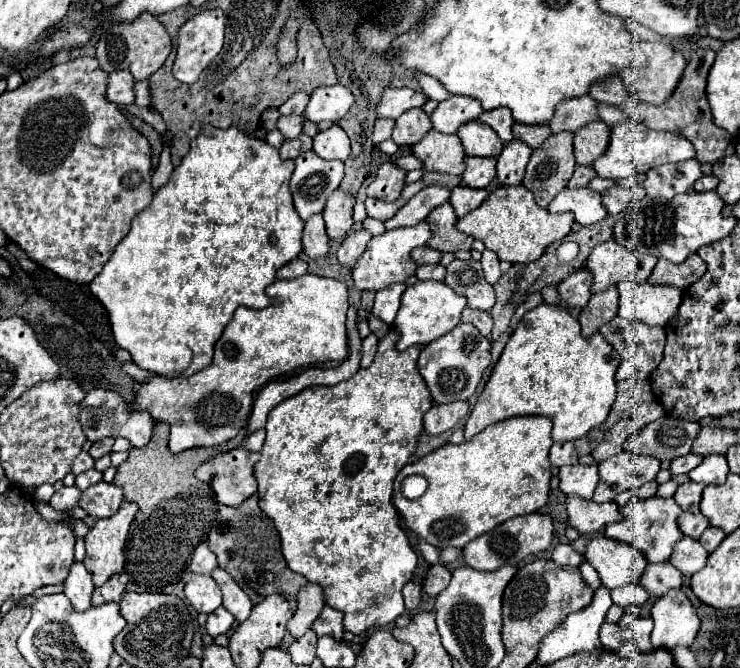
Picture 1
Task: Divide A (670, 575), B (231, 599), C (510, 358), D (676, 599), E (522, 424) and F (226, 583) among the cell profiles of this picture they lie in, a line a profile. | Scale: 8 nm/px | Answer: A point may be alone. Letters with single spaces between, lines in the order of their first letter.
A
B F
C
D
E

